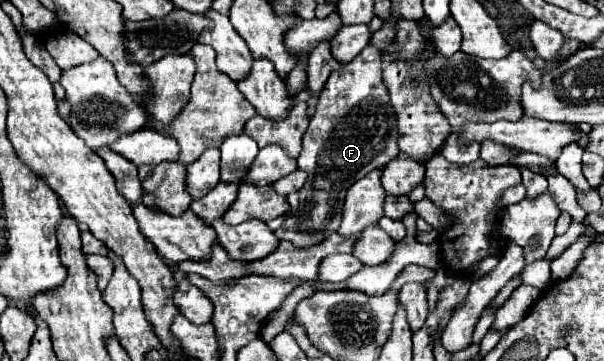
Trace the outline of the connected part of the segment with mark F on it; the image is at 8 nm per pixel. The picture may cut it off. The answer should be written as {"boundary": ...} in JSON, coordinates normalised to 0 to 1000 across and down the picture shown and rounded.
{"boundary":[[[606,127],[579,177],[553,194],[546,216],[536,233],[536,249],[526,277],[526,299],[520,327],[513,332],[513,349],[500,388],[500,421],[493,432],[493,465],[510,476],[510,499],[497,537],[497,576],[487,598],[474,604],[474,615],[454,643],[464,665],[480,665],[490,687],[510,687],[520,676],[530,676],[540,654],[560,637],[560,620],[566,609],[566,571],[573,526],[596,493],[603,493],[609,476],[623,465],[636,465],[646,443],[659,432],[659,332],[652,321],[642,244],[632,222],[632,172],[629,172],[629,139],[619,127]]]}

